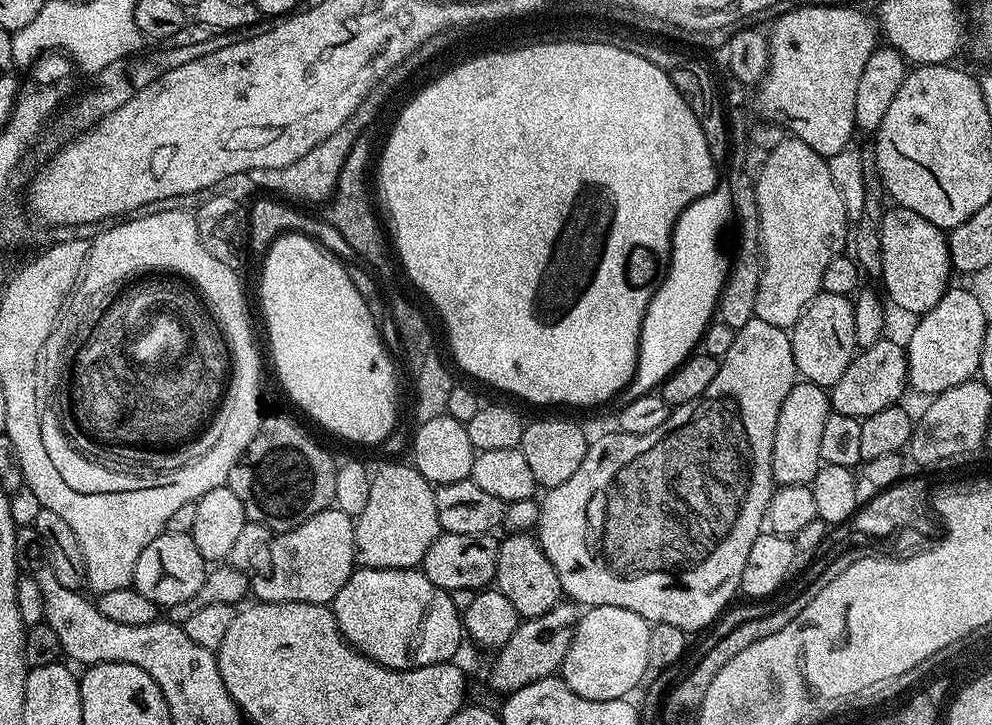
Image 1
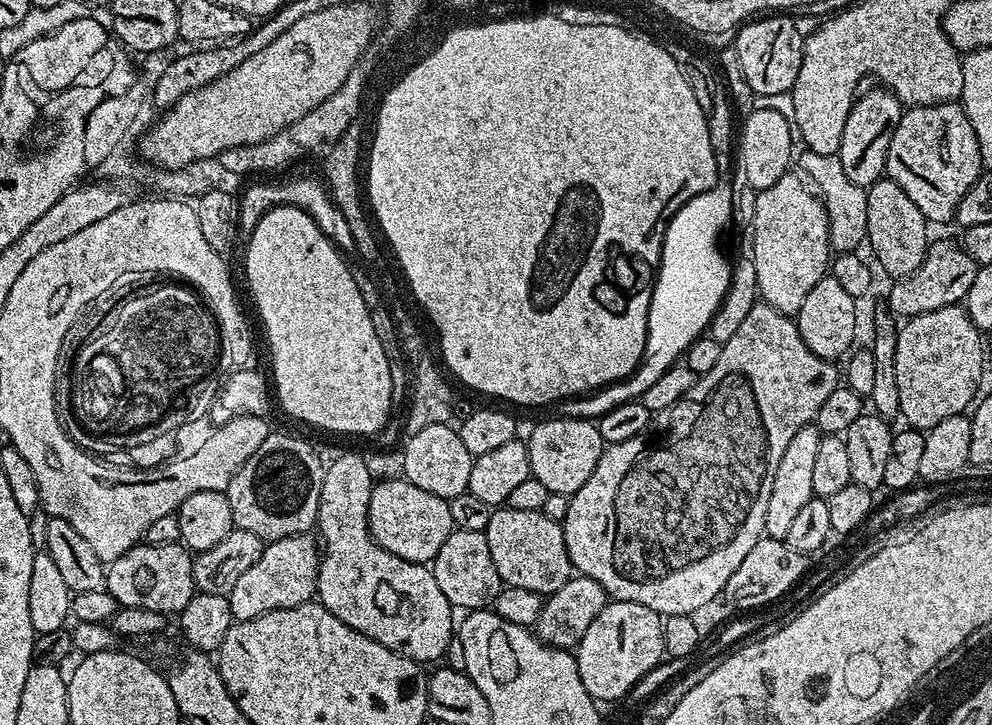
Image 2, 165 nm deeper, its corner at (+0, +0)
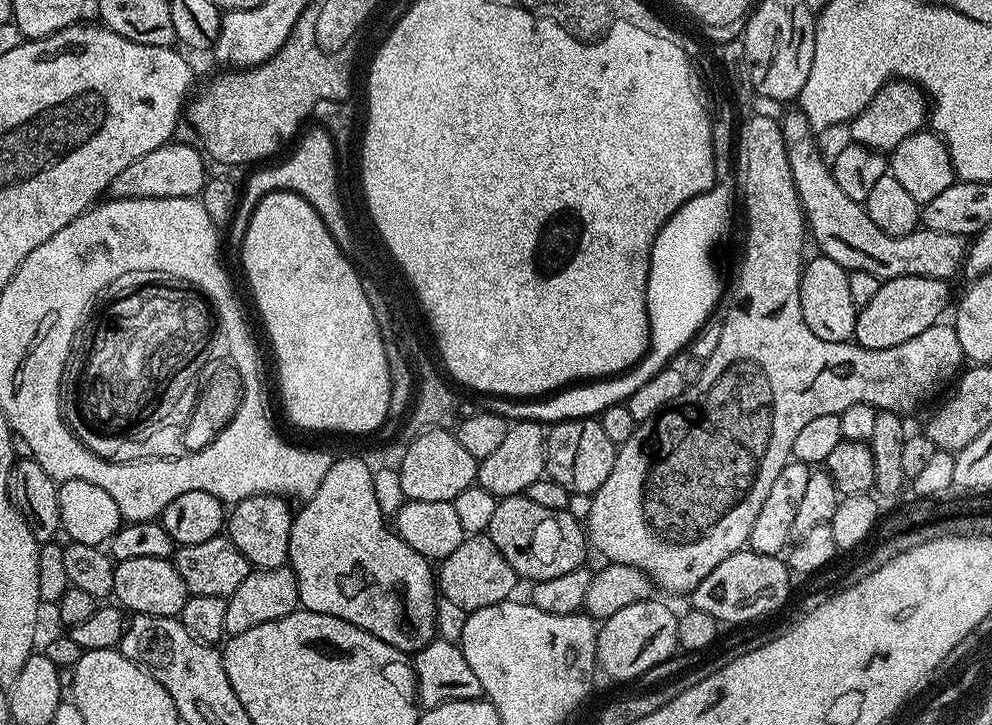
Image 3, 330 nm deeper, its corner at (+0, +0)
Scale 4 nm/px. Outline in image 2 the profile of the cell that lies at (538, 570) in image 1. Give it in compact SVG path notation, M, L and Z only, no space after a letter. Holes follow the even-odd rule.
M497 507L483 534L486 542L490 542L490 558L494 558L501 585L534 590L542 598L547 598L562 590L574 575L564 541L564 525L554 518L546 518L543 510L535 512Z

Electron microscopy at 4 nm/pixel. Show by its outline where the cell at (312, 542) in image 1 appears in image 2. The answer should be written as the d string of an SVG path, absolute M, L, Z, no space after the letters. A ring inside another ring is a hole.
M312 534L287 536L265 543L262 558L234 582L234 590L227 595L233 621L258 618L267 612L309 603L316 596L321 555L321 545Z

